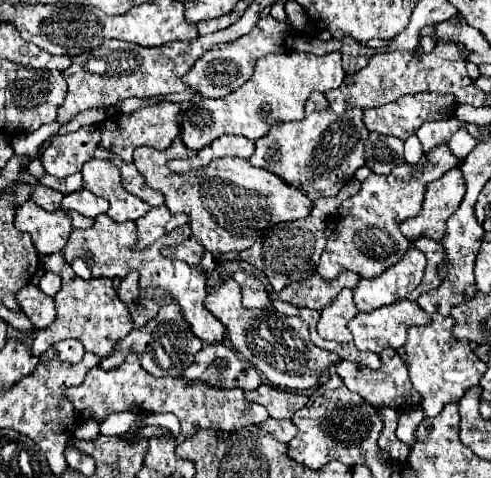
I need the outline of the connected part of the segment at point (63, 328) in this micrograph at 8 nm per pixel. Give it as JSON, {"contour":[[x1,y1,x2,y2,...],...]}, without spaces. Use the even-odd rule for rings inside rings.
{"contour":[[64,253,46,255,42,261,44,261,46,271,60,273,62,287,54,295,58,315,56,315,52,325,48,325,46,329,36,333,36,337,30,345,30,353,38,357,62,339,78,339,84,345,84,351,90,351,90,353,98,355,100,361,106,359,112,353,112,347,116,345,116,341,132,331,132,319,128,319,128,307,124,307,124,303,118,299,118,295,112,287,112,279,104,279,104,277,88,279,88,281,80,279,72,271]]}

